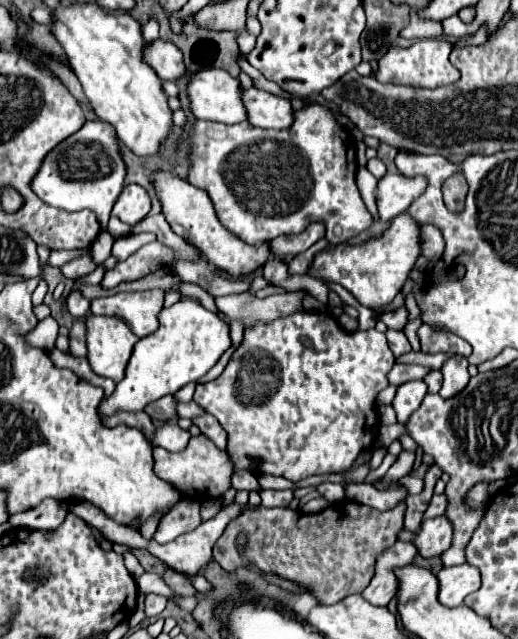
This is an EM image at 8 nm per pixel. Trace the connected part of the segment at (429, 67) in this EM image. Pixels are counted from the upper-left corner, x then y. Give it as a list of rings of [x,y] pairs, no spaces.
[[[443,38],[433,40],[419,40],[411,48],[399,48],[393,46],[381,60],[379,68],[375,72],[375,78],[379,82],[393,82],[393,84],[409,84],[409,86],[421,86],[421,88],[437,88],[447,86],[459,80],[459,70],[449,62],[449,54],[453,50],[453,44]]]

